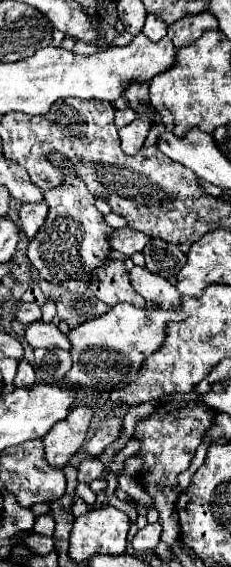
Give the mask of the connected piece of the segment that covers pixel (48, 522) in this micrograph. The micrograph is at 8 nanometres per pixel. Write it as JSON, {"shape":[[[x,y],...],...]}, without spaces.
{"shape":[[[50,514],[36,516],[34,530],[39,534],[51,537],[55,529],[55,521]]]}

